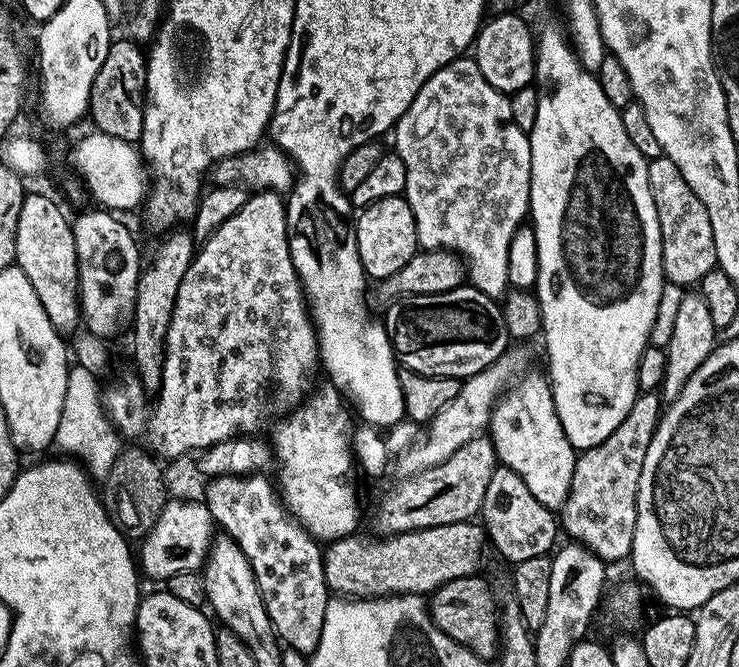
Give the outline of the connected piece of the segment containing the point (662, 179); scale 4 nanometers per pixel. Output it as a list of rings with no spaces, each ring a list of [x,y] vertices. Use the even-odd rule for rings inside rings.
[[[666,155],[648,161],[648,181],[654,194],[654,206],[658,210],[658,222],[662,230],[662,266],[664,279],[669,285],[699,285],[700,279],[716,268],[714,254],[714,233],[710,226],[710,217],[706,215],[706,206],[698,202],[698,194],[690,190],[686,178],[670,162]]]

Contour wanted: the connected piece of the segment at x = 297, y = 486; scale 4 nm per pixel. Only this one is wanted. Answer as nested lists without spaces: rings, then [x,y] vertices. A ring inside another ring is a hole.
[[[325,386],[312,401],[310,400],[283,417],[275,425],[276,433],[270,437],[275,463],[280,463],[278,492],[284,501],[284,507],[317,541],[343,540],[345,536],[353,535],[357,531],[356,523],[360,520],[360,500],[356,497],[358,464],[353,455],[354,416],[341,393],[331,386]]]

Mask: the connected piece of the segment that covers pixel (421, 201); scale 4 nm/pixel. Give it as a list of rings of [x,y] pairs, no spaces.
[[[475,59],[452,60],[436,71],[424,83],[422,90],[418,90],[414,102],[410,102],[406,114],[402,114],[402,118],[397,122],[394,129],[395,136],[394,151],[399,154],[403,164],[406,165],[406,186],[402,195],[408,201],[410,210],[414,214],[417,245],[424,250],[444,249],[456,253],[466,265],[466,276],[471,287],[493,298],[503,297],[510,288],[507,276],[507,259],[510,255],[511,239],[514,238],[514,234],[520,226],[525,223],[530,212],[530,178],[532,177],[529,133],[523,132],[518,126],[518,122],[514,122],[514,114],[510,114],[509,97],[505,93],[494,90],[494,86],[490,86],[490,82],[486,82],[486,78],[482,78],[482,70],[478,70]]]

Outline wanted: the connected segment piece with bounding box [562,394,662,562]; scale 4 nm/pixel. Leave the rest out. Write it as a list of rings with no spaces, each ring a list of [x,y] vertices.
[[[656,394],[637,395],[630,414],[598,446],[583,449],[576,457],[572,484],[568,488],[568,497],[562,509],[562,528],[569,532],[575,543],[584,545],[600,560],[627,561],[632,555],[634,542],[634,526],[636,525],[636,495],[638,494],[638,478],[642,474],[642,462],[646,458],[646,450],[652,441],[656,427],[660,425],[662,415],[662,400]]]

